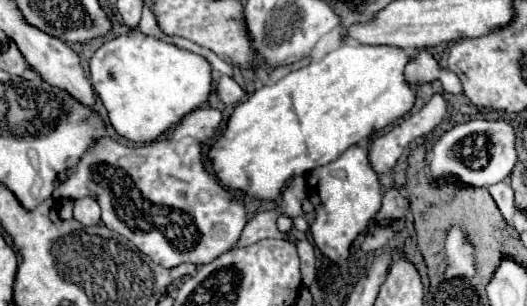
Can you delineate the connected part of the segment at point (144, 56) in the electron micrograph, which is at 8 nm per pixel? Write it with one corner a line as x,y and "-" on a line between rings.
131,31
127,35
105,41
93,53
93,57
89,61
89,69
91,69
93,89
101,97
101,101
109,113
109,121
111,121
113,129
121,137
125,137
133,143
155,141
169,127
179,123
187,113
191,113
201,103
205,103
209,97
209,91
211,91
211,65
207,63
207,59
203,59
201,55
195,55
191,51
179,49
171,43
143,35
141,31

